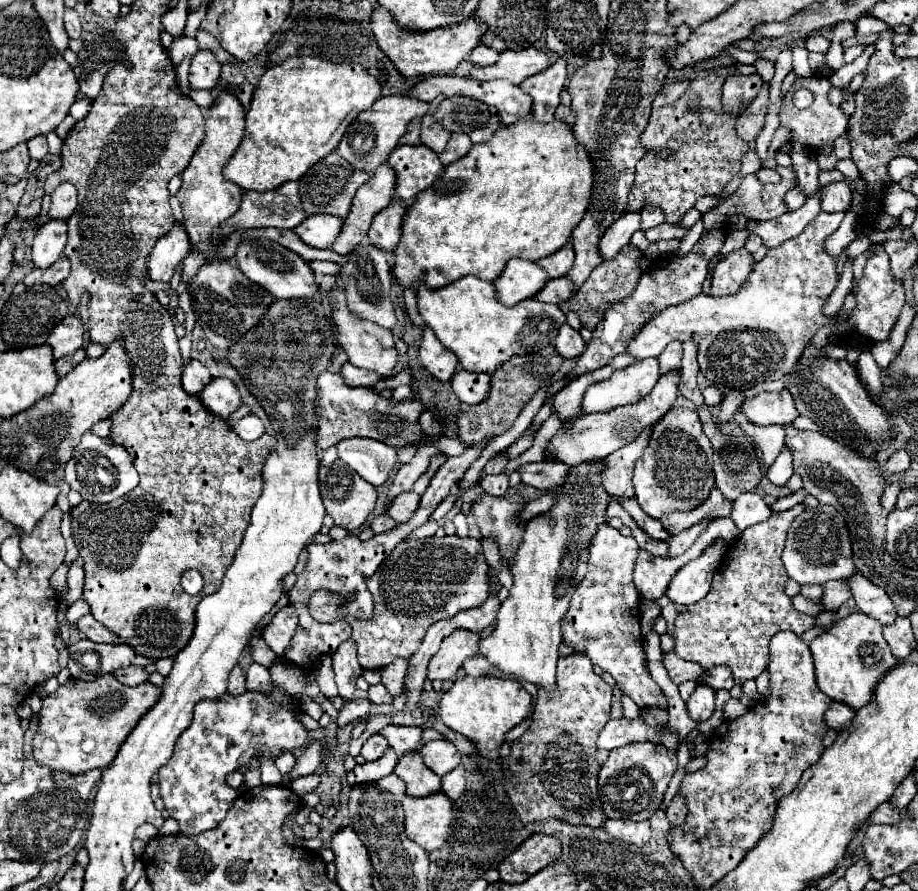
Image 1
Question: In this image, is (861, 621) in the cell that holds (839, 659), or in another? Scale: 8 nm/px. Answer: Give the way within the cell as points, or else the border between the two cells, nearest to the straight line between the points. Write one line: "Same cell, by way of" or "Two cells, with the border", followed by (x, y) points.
Same cell, by way of (845, 651)

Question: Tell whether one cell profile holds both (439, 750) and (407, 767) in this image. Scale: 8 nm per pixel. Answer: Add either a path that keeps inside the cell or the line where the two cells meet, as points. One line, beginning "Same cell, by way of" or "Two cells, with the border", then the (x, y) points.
Two cells, with the border (419, 752), (421, 754), (421, 757), (423, 758), (423, 763), (425, 763), (425, 765), (429, 767), (431, 771), (434, 771), (437, 775), (440, 776)

